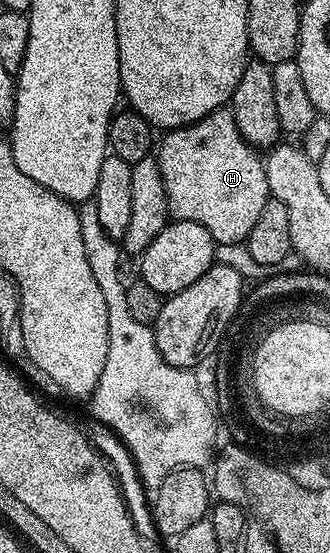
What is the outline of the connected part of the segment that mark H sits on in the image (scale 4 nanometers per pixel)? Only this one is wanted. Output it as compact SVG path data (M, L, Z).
M228 109L165 132L156 147L156 158L164 177L170 213L175 220L187 219L204 225L215 244L245 244L256 229L264 205L272 198L268 189L265 162L240 133Z

